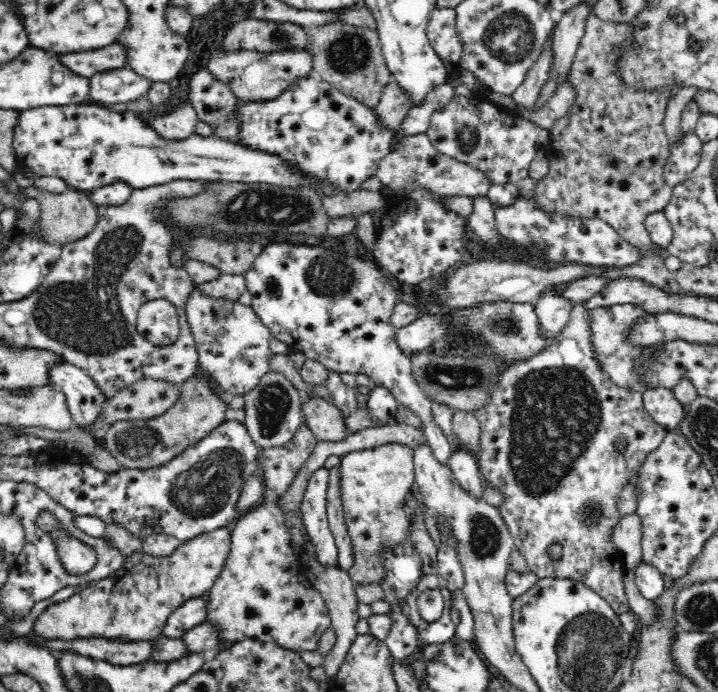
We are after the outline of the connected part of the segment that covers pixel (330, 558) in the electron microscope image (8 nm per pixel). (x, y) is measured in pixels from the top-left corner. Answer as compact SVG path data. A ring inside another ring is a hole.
M322 467L308 478L300 509L306 536L314 545L318 562L327 567L336 567L338 547L327 519L329 471Z

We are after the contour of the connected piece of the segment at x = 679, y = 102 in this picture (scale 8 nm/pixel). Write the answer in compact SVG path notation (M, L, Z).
M682 87L674 90L672 96L668 98L669 102L664 113L663 127L669 142L672 144L676 144L678 136L682 134L682 127L680 127L681 114L686 106L693 101L694 94L698 91L699 89L696 87Z

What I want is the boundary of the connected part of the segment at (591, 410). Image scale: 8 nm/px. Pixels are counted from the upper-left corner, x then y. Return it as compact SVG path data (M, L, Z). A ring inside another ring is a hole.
M581 301L571 308L570 321L560 332L556 340L552 341L550 348L544 350L540 354L534 355L532 358L518 362L514 366L502 370L499 382L486 390L488 400L484 406L472 411L472 414L481 426L482 452L479 455L479 469L484 480L493 484L503 494L502 506L499 506L501 518L505 521L510 529L510 534L514 537L515 548L524 555L524 559L528 563L527 570L532 571L536 575L537 580L542 578L566 578L575 582L582 582L591 590L598 593L602 599L606 600L617 615L629 611L630 607L626 602L626 593L624 593L623 579L626 574L626 565L624 565L624 557L622 551L614 546L610 541L612 534L612 526L618 524L620 513L616 509L616 496L620 494L624 485L628 483L628 478L634 476L636 468L648 458L654 450L661 446L666 438L668 431L658 423L654 423L646 413L644 413L644 405L642 405L643 392L632 392L631 389L614 385L608 377L608 373L602 369L597 359L596 349L592 343L592 316L590 308L586 308L586 301ZM624 438L629 442L629 448L624 452L615 450L615 441Z

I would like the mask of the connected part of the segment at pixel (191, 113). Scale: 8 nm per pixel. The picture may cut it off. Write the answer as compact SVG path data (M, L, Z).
M180 104L174 110L158 117L155 115L148 120L150 127L168 141L186 140L189 136L196 135L198 124L197 112L190 104Z

